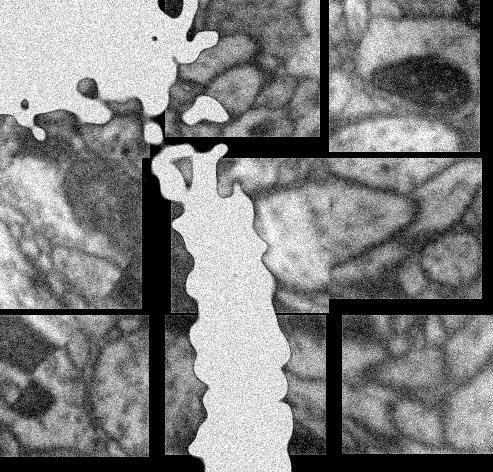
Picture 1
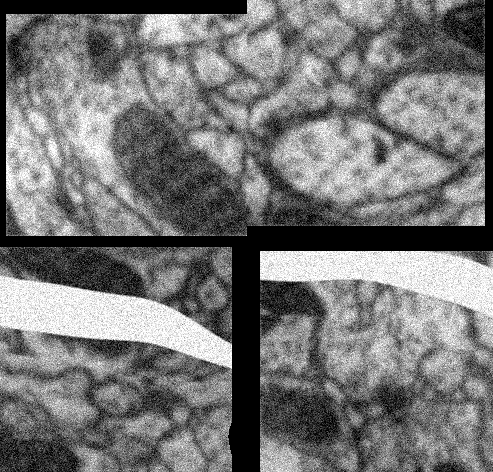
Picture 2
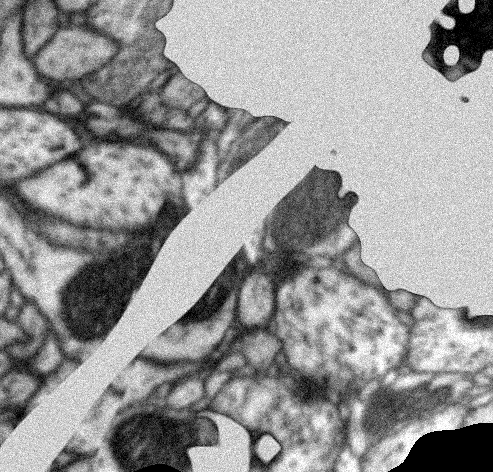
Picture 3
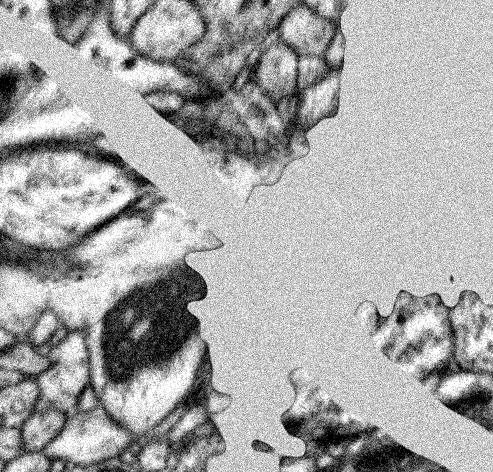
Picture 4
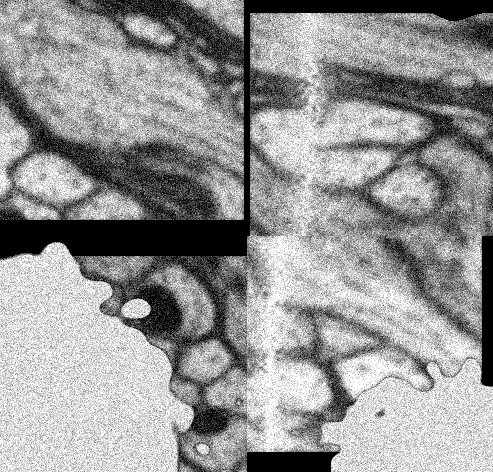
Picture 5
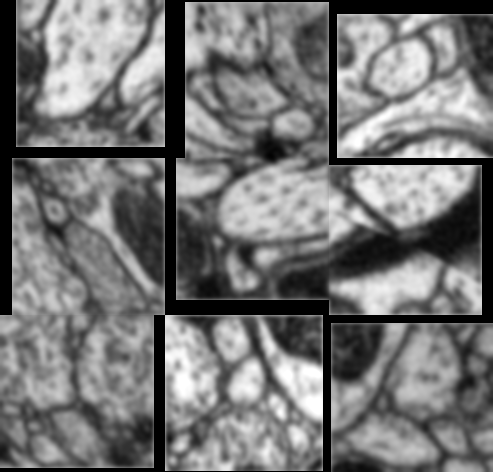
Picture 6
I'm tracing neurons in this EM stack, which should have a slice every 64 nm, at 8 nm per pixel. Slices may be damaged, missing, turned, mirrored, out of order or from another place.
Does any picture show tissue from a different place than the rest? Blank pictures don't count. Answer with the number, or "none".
5

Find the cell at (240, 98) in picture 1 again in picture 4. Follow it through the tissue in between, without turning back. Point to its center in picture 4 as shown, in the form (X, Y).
(279, 68)

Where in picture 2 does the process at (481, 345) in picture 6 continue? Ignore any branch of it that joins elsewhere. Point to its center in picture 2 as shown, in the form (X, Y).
(184, 360)

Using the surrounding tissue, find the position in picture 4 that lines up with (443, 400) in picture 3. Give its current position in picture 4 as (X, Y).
(492, 411)

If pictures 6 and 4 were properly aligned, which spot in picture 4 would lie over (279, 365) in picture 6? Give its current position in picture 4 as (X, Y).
(179, 378)

